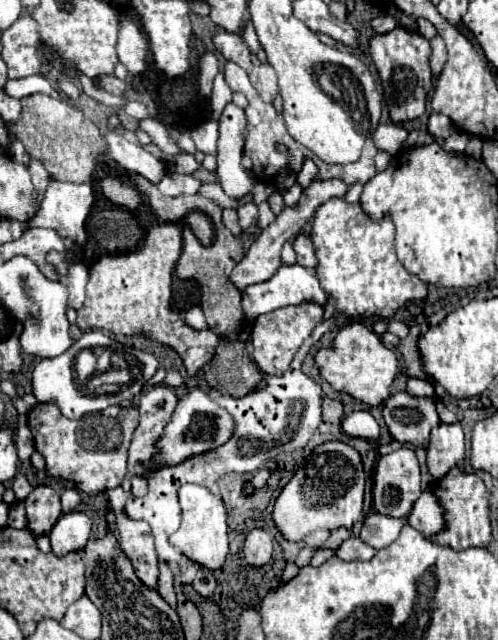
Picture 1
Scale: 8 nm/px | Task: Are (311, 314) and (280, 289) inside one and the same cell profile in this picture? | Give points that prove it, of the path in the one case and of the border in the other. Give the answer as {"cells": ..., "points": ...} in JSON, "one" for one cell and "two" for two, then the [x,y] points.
{"cells":"two","points":[[250,324],[259,315],[264,315],[289,305],[301,305],[301,303],[309,302],[323,306]]}

